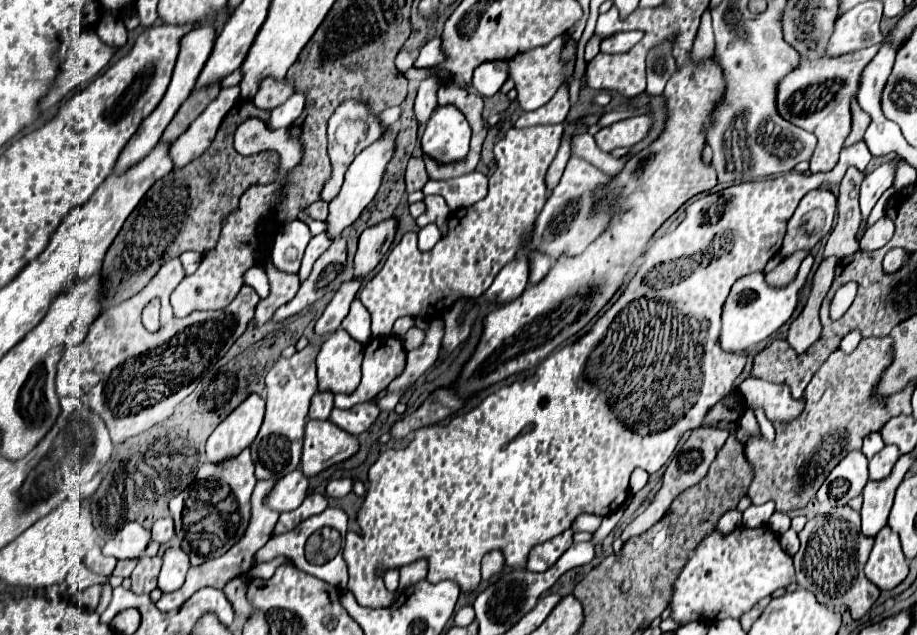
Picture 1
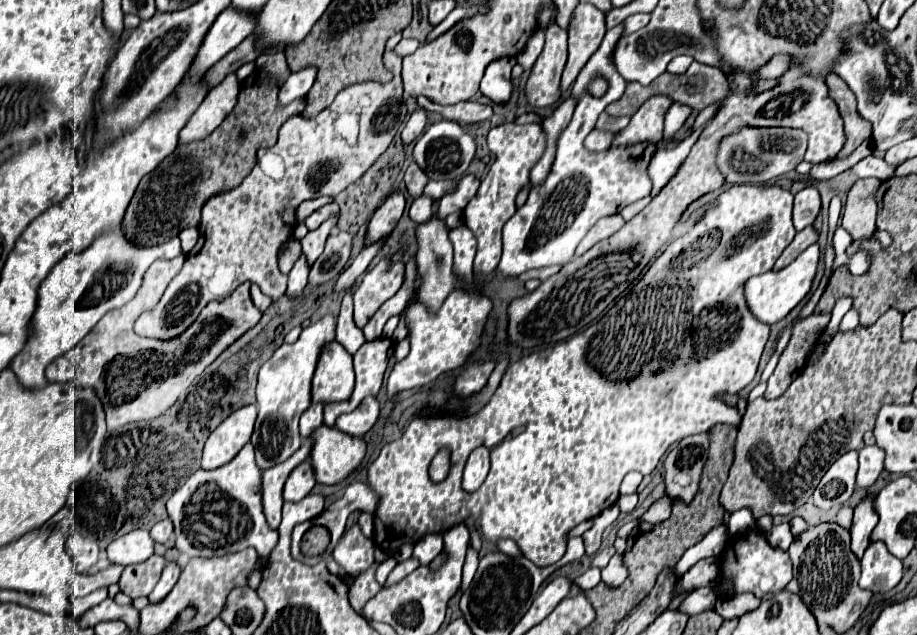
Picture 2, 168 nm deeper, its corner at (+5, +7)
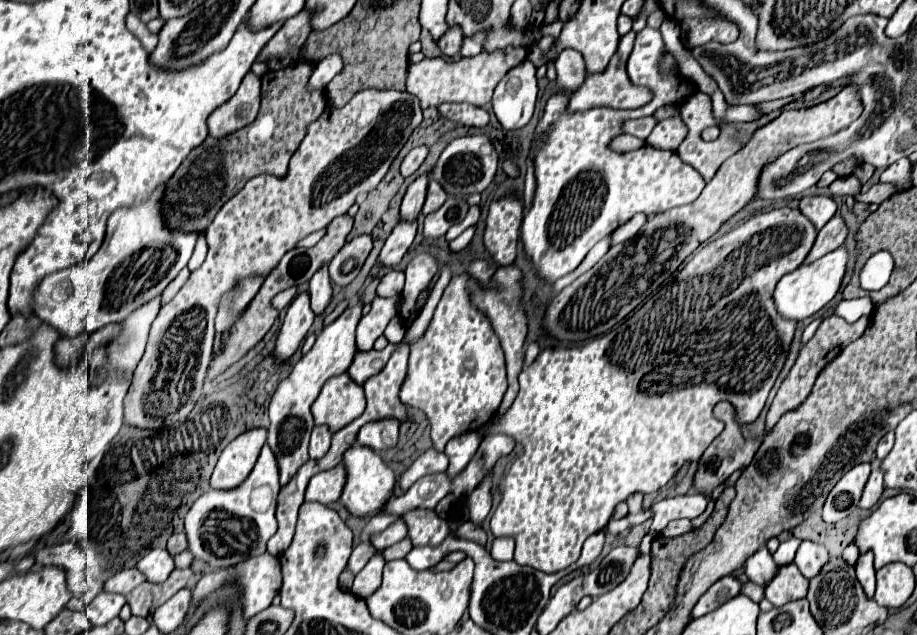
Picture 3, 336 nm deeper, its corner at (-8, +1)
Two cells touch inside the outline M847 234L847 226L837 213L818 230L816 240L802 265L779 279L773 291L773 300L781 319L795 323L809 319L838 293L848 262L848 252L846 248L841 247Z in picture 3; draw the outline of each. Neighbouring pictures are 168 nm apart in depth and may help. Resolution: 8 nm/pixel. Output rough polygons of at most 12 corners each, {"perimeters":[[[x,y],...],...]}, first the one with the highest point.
{"perimeters":[[[837,213],[823,228],[804,258],[819,260],[840,248],[848,230]],[[840,247],[777,282],[778,316],[809,319],[838,293],[848,252]]]}

